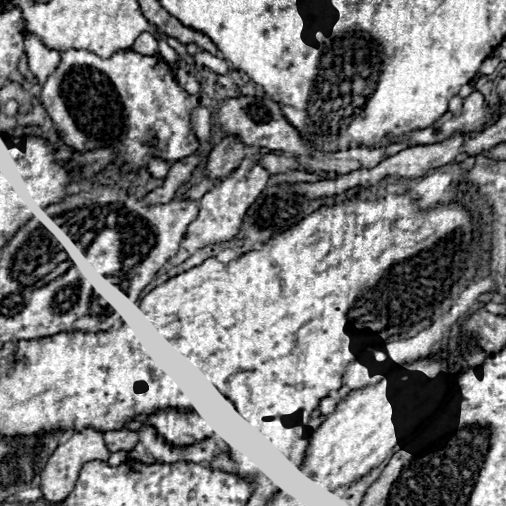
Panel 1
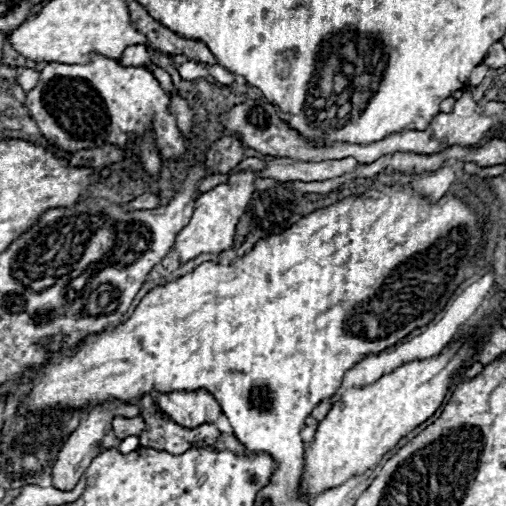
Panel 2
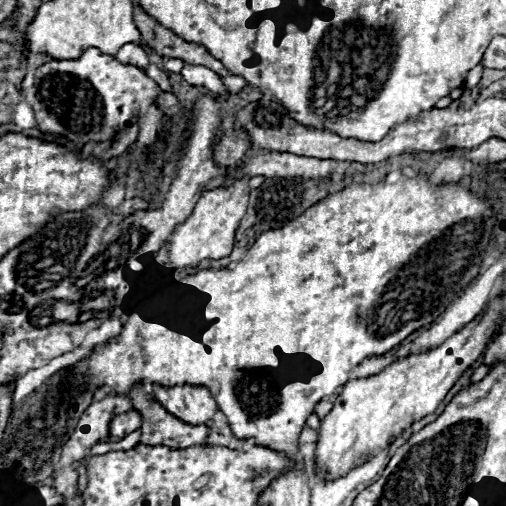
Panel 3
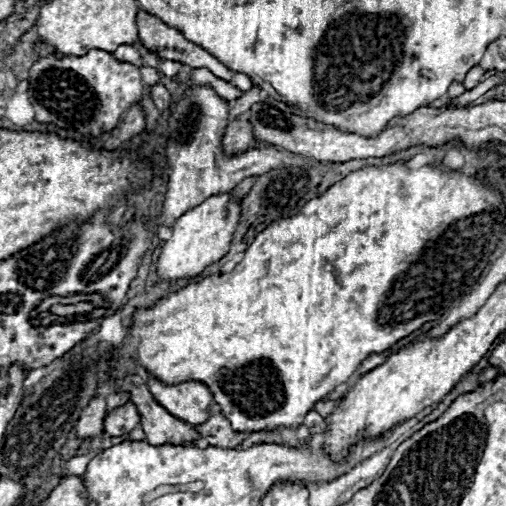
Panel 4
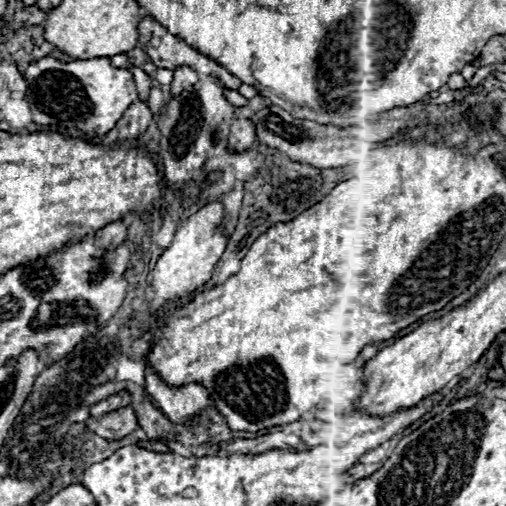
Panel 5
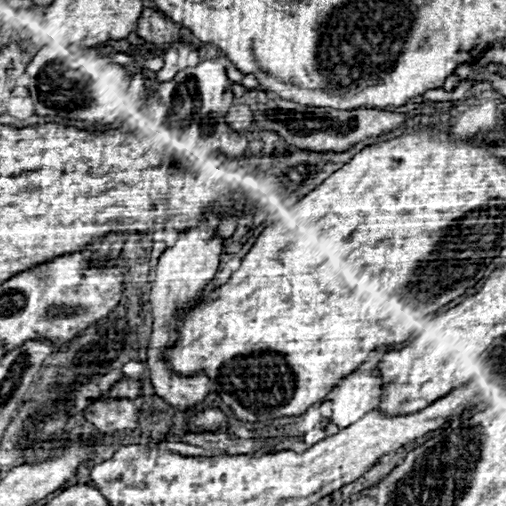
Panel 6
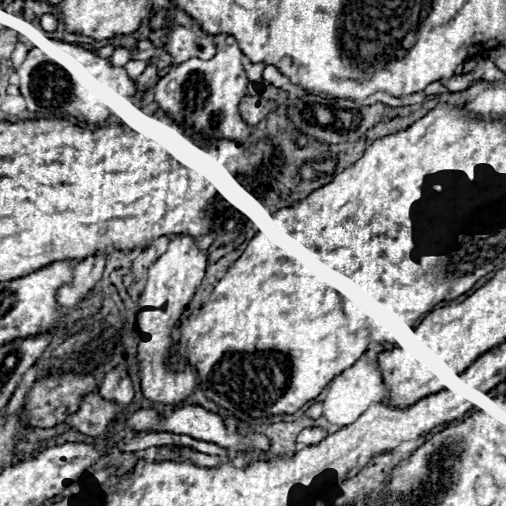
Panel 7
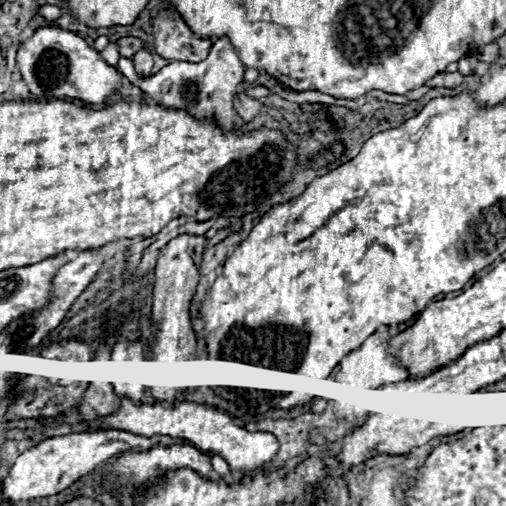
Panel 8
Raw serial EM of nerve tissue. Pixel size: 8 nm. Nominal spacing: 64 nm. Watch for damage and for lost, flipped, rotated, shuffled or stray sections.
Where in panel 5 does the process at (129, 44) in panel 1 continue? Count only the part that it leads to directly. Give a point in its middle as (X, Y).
(100, 17)

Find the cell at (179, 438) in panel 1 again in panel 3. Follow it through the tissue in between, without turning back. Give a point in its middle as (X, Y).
(194, 405)

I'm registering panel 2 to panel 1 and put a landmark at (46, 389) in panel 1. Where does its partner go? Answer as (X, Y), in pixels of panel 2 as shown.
(54, 381)

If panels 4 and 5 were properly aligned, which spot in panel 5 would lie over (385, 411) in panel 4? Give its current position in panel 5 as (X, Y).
(385, 404)

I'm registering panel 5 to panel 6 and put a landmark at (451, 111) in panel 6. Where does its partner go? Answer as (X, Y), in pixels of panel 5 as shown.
(455, 108)

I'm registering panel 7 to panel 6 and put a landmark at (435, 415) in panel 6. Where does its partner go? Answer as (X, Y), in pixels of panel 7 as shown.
(428, 415)

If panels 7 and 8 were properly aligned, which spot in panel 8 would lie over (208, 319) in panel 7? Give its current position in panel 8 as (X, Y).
(216, 297)

